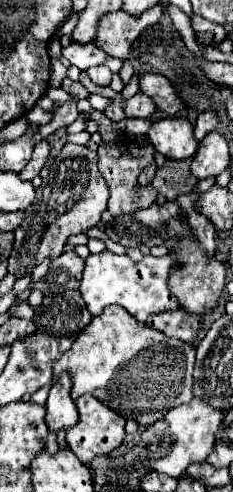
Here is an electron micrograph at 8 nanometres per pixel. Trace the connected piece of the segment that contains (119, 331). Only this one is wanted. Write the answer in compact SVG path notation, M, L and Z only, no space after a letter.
M104 308L102 316L78 334L70 350L62 354L52 366L52 380L56 382L64 372L72 378L72 400L82 394L92 394L108 408L124 418L134 418L142 428L166 416L170 408L186 404L194 398L192 388L194 348L186 342L162 336L158 330L138 324L124 308Z

